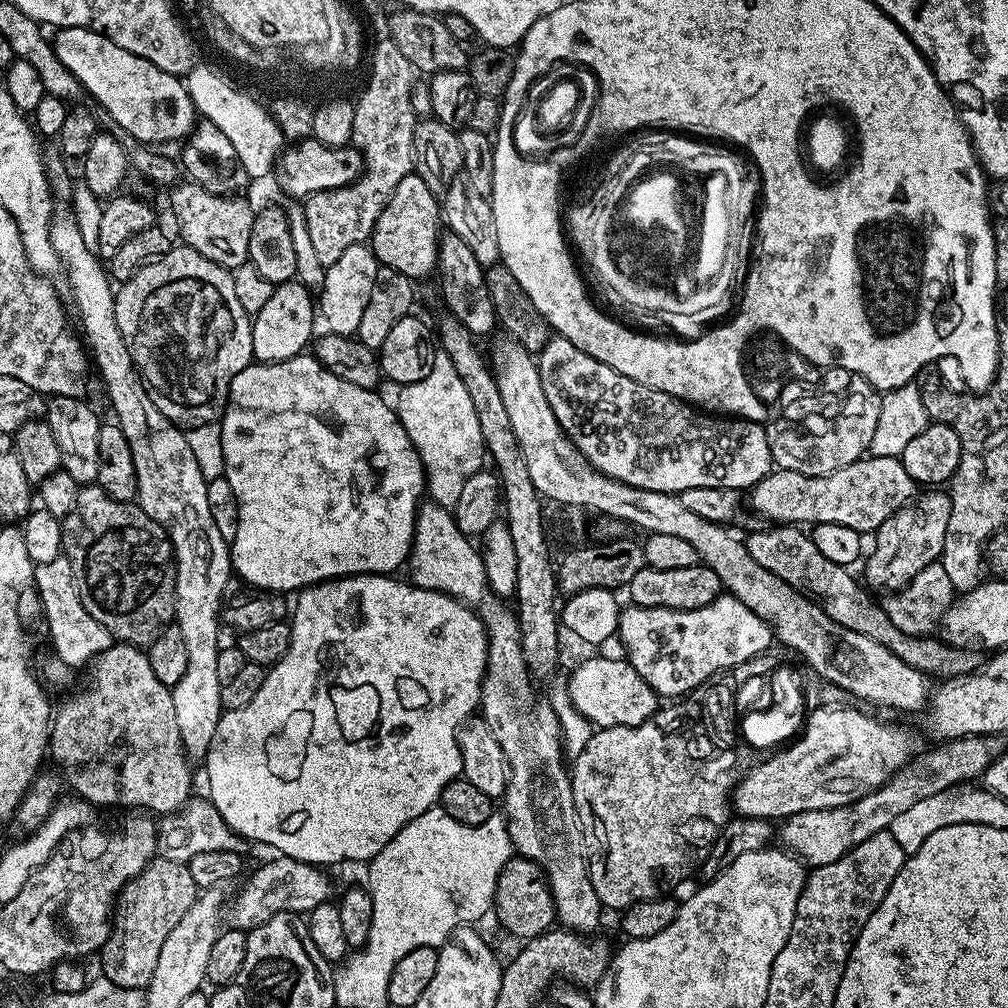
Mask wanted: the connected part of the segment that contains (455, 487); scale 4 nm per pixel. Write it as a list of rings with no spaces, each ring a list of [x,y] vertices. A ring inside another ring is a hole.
[[[438,350],[430,374],[420,382],[404,385],[396,412],[423,464],[431,501],[451,510],[467,479],[481,471],[486,453],[474,402],[448,354]]]

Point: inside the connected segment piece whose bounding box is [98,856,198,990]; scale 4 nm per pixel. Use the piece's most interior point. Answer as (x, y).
(145, 911)

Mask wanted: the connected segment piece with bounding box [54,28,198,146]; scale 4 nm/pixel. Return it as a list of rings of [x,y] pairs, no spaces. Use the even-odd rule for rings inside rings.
[[[61,28],[55,33],[56,57],[78,78],[85,93],[93,96],[108,111],[108,116],[131,139],[149,146],[160,146],[163,140],[183,141],[198,120],[198,113],[185,81],[166,70],[158,70],[154,62],[122,50],[110,38],[89,28]]]

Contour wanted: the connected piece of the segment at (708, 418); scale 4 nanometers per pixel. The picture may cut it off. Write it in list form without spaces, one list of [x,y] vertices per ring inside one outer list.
[[[559,334],[538,353],[538,367],[554,418],[603,476],[642,490],[679,494],[694,486],[751,490],[773,471],[768,428],[755,419],[721,418],[697,410],[618,374]]]

